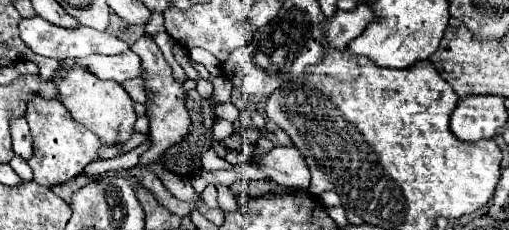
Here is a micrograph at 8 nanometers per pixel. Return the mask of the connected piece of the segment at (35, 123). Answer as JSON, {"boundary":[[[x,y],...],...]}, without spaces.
{"boundary":[[[29,95],[25,119],[31,127],[33,137],[33,159],[29,159],[29,167],[33,169],[33,181],[39,185],[59,185],[67,181],[67,175],[81,173],[81,155],[83,155],[83,137],[97,137],[93,131],[81,127],[65,105],[59,99],[45,99],[41,95]]]}

